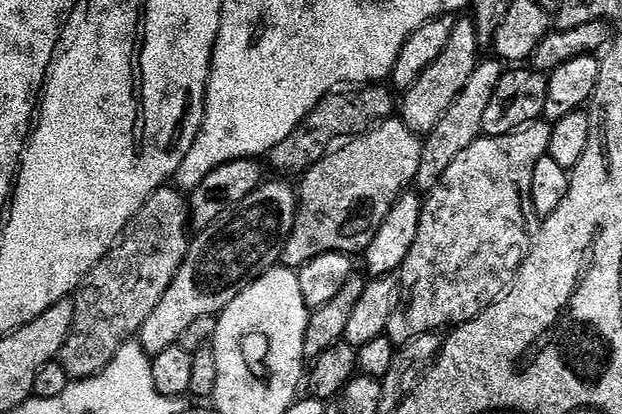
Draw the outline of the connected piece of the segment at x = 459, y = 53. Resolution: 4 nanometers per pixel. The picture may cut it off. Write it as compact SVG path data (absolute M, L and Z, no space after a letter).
M470 16L456 17L453 36L449 36L445 52L441 52L441 56L437 56L437 60L433 60L433 64L429 64L425 72L421 72L421 80L417 80L413 88L402 91L397 114L414 134L425 136L433 132L433 128L437 128L437 124L441 123L441 118L445 116L450 106L457 100L458 94L468 83L469 76L472 76L474 70L478 68L481 61L479 49L481 43L477 36L475 19Z

